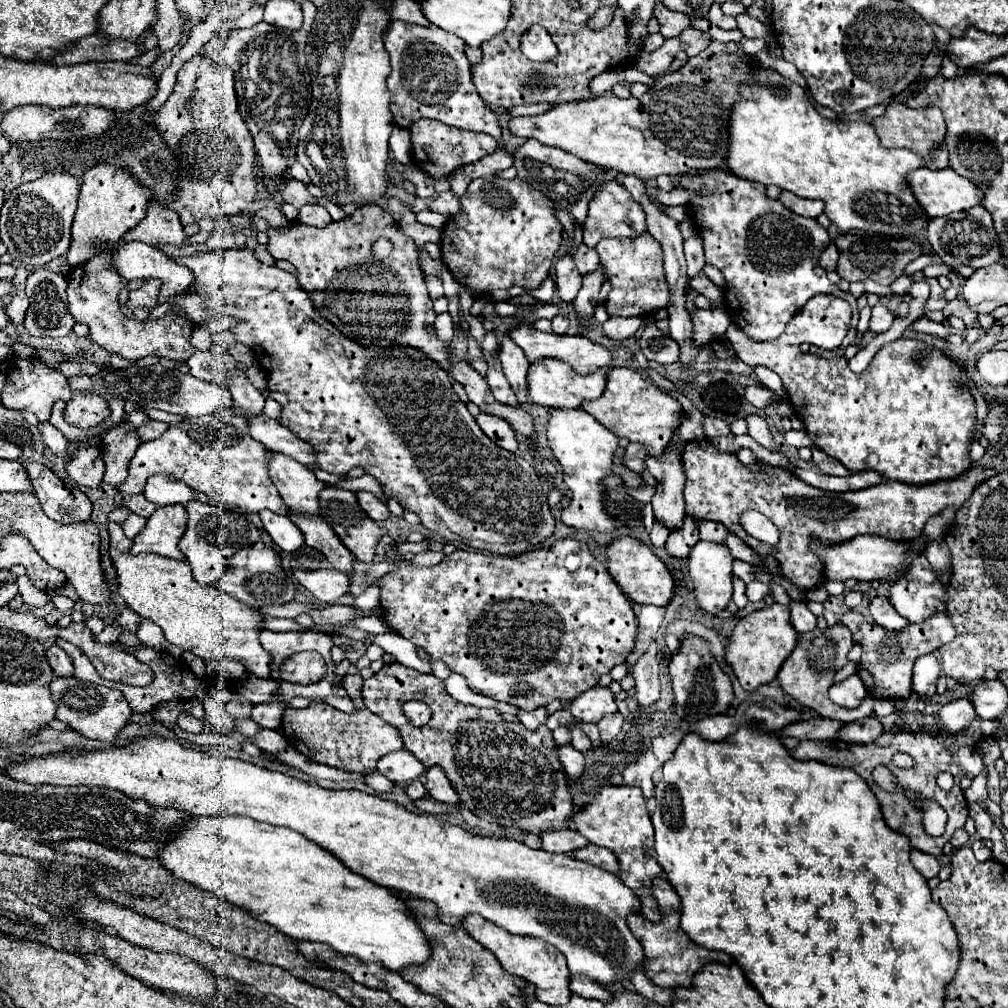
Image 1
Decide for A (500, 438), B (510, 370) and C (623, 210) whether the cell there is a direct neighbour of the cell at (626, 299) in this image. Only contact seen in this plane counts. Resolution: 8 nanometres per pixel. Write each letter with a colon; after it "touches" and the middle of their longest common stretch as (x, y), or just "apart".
A: apart
B: apart
C: touches (620, 237)

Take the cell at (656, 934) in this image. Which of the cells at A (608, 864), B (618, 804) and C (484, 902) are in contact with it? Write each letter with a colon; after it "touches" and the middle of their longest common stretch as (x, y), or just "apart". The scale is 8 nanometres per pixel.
A: apart
B: touches (656, 903)
C: touches (635, 936)

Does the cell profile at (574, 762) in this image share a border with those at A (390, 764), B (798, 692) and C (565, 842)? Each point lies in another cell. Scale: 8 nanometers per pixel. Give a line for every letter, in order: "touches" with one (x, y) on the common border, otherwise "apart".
A: apart
B: apart
C: apart

